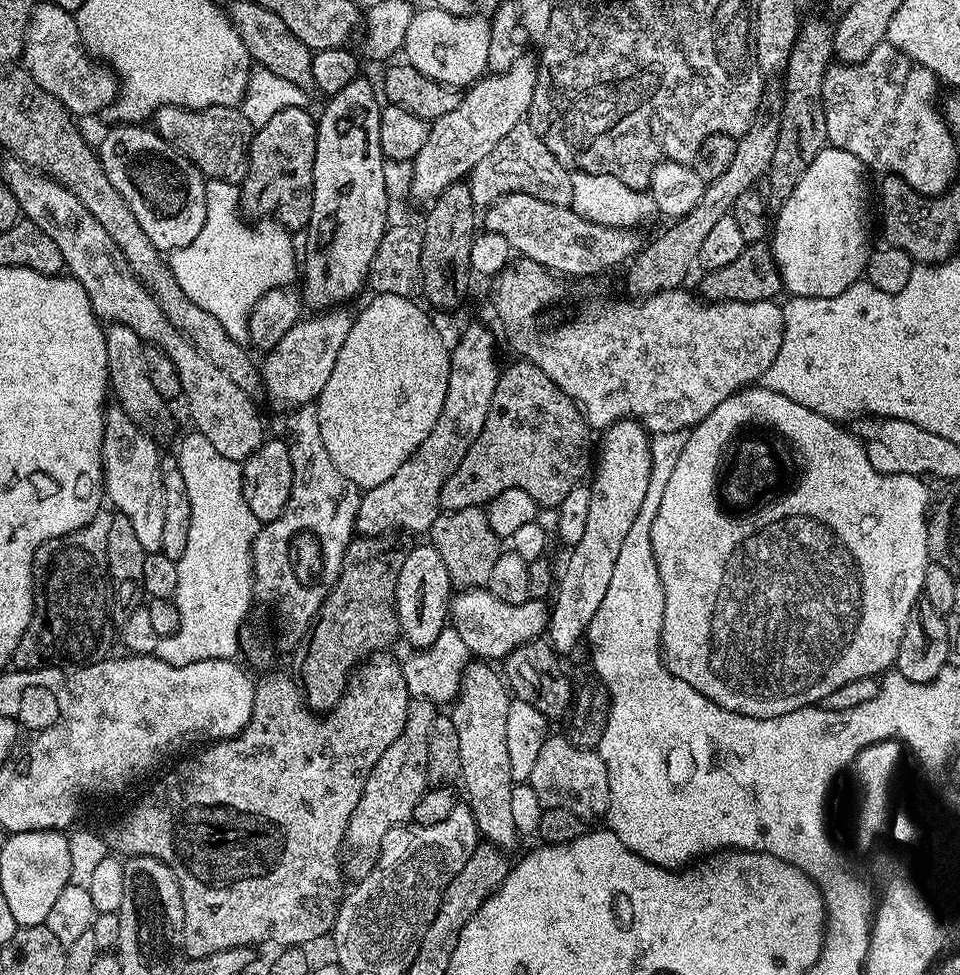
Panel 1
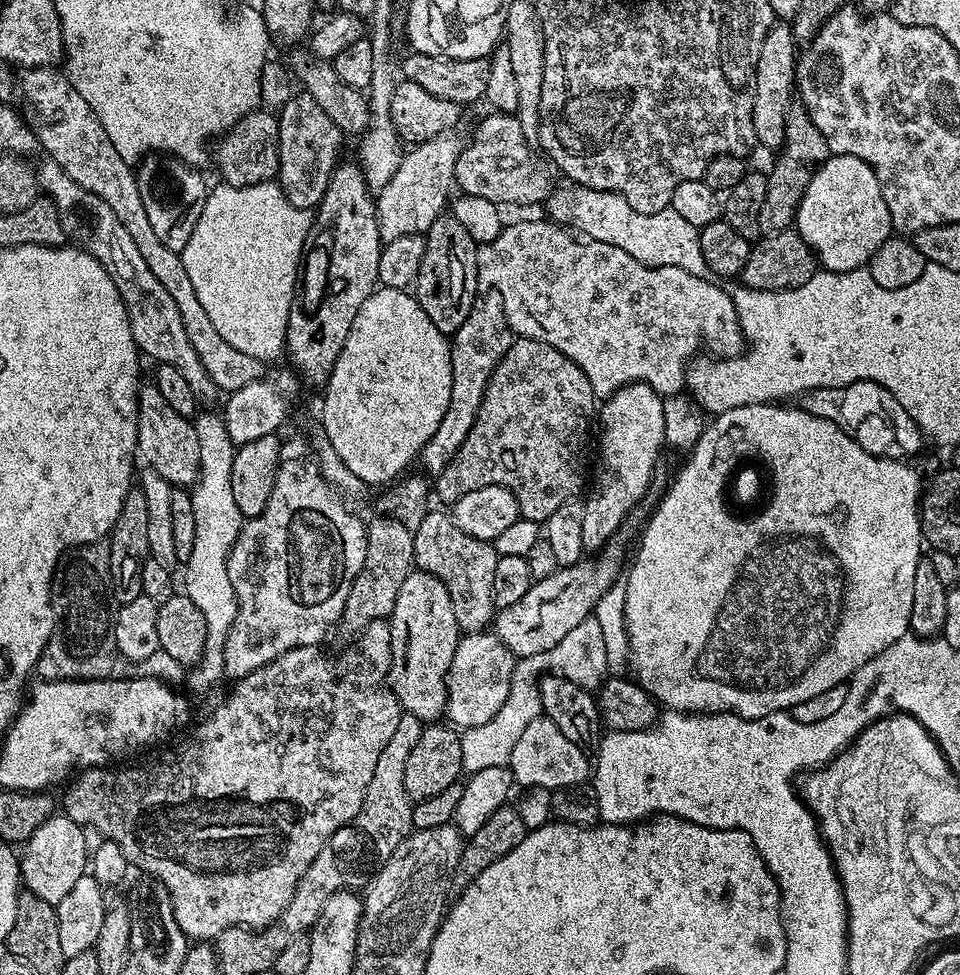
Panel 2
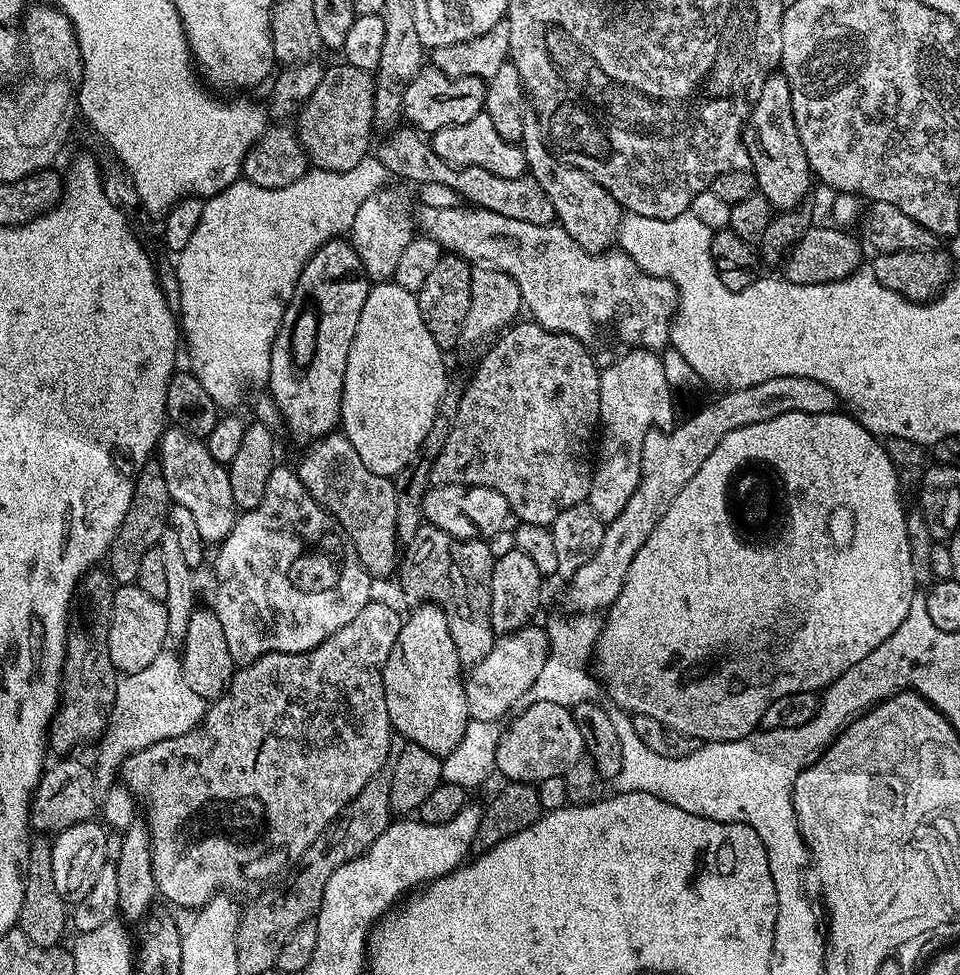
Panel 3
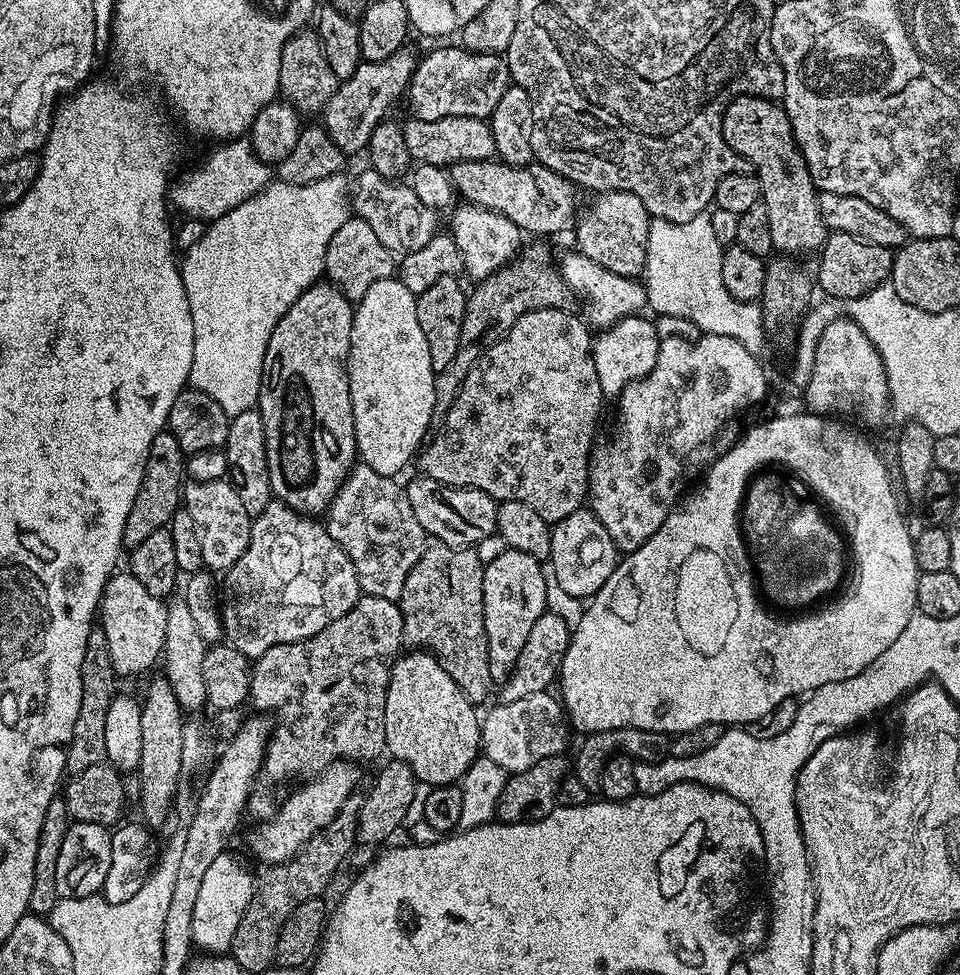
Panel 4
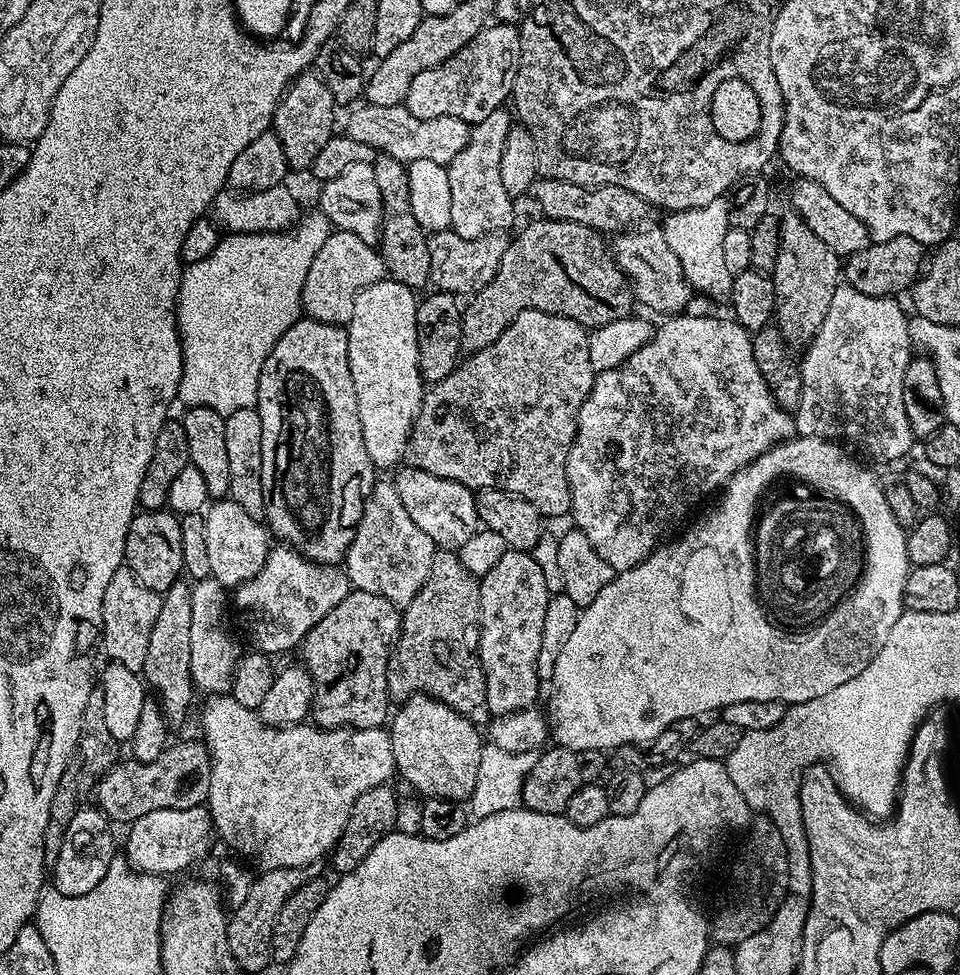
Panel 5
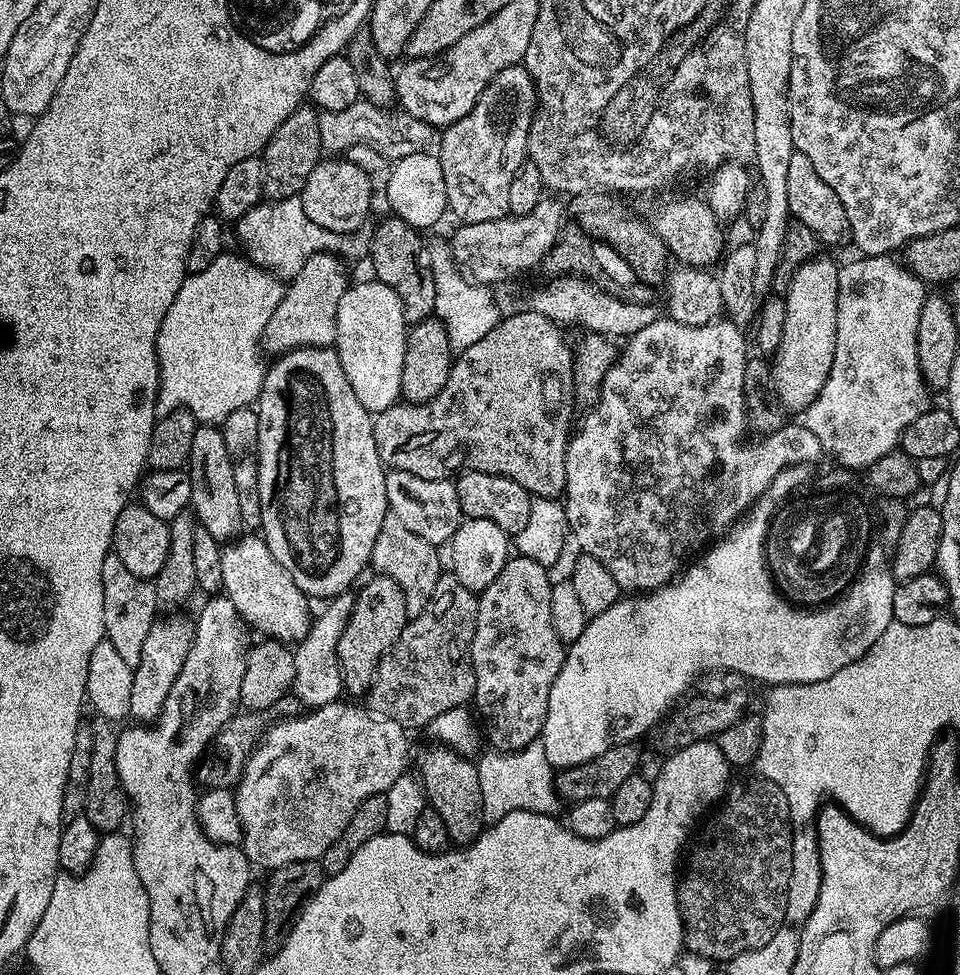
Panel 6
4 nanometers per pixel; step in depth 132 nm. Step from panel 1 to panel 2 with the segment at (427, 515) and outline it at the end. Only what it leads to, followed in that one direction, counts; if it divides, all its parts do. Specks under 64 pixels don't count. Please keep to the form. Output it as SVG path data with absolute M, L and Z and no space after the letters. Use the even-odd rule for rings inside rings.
M484 294L477 298L466 322L458 326L458 330L450 340L452 350L450 406L446 406L446 414L442 414L442 422L438 422L438 430L434 430L434 438L430 438L430 442L426 442L426 446L420 451L418 460L419 463L424 463L425 473L438 474L450 463L454 454L458 454L462 442L466 442L466 434L470 434L470 426L474 426L474 418L478 418L486 386L498 362L512 345L513 339L514 333L506 322L500 297L495 294Z

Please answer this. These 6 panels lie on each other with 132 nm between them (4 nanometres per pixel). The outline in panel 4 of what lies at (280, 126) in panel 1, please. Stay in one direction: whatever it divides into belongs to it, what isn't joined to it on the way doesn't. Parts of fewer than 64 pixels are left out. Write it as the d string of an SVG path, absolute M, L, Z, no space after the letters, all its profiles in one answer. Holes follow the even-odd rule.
M399 48L382 62L362 62L358 70L350 74L350 78L339 81L336 92L322 109L322 127L330 134L334 146L338 146L346 154L363 153L367 149L370 134L374 134L374 126L378 126L389 115L388 107L399 96L401 99L407 93L408 83L411 82L418 63L418 56L410 48Z

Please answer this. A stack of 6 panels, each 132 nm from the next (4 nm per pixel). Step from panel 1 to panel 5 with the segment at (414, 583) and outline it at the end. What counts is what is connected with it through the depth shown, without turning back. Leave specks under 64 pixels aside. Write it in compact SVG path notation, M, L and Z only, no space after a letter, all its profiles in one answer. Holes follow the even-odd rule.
M423 694L410 697L397 708L400 709L397 712L395 709L390 720L390 731L398 776L414 791L421 792L421 797L467 801L468 796L474 794L474 782L478 782L478 762L482 762L482 750L485 746L485 741L480 740L479 730L468 721L471 719L465 713L456 712L434 697Z

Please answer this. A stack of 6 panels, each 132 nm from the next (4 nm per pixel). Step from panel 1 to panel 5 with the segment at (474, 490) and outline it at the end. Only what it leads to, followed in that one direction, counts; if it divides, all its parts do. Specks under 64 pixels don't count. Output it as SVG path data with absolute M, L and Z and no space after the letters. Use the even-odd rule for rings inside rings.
M522 310L514 318L514 322L510 322L510 326L506 326L506 330L502 330L502 334L498 334L498 338L494 338L494 342L490 342L490 346L461 359L449 376L442 378L442 382L431 385L425 391L424 401L420 403L420 413L412 423L412 430L408 433L408 439L404 445L403 459L406 461L407 467L426 470L426 474L434 474L438 478L457 480L462 486L473 490L497 488L503 492L512 492L516 496L526 498L526 502L530 502L530 506L537 508L541 517L544 518L548 518L548 516L567 517L572 511L572 495L570 494L570 482L566 478L566 458L570 454L570 446L576 437L578 414L598 375L592 369L590 362L588 334L589 329L583 328L578 322L565 316L542 310Z

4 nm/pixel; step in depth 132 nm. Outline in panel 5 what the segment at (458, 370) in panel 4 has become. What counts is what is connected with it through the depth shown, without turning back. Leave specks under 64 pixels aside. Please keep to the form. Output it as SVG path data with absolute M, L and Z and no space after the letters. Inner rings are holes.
M539 219L533 224L526 225L516 237L513 235L509 239L506 254L502 254L500 259L498 274L494 274L494 278L486 282L486 286L482 286L482 290L478 290L467 301L460 317L461 353L471 354L490 346L490 342L494 342L494 338L498 338L498 334L502 334L502 330L506 330L506 326L514 322L518 313L528 310L528 294L526 294L528 290L522 290L522 288L524 288L524 282L528 280L528 274L524 276L524 270L528 270L528 266L524 264L530 264L532 248L550 248L552 252L556 252L566 262L566 268L570 270L572 278L580 280L592 294L596 294L602 300L607 297L623 298L632 289L623 270L613 260L605 237L596 229L582 226L578 222Z

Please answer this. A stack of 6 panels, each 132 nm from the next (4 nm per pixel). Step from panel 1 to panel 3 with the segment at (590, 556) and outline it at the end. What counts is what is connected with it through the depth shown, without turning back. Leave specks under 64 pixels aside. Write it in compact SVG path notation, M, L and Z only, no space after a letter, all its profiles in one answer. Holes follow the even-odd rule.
M634 348L601 371L599 427L602 431L598 436L598 459L586 501L600 520L607 522L618 518L618 514L626 510L630 494L638 490L642 442L649 430L664 430L673 423L672 396L674 389L666 382L660 356L647 348Z

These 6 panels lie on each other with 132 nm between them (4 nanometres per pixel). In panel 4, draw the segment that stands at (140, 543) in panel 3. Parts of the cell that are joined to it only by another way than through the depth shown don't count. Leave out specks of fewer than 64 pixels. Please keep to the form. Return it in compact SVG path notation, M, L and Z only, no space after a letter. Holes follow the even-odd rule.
M167 430L158 434L154 442L150 442L150 454L146 458L146 470L142 478L142 486L138 486L138 498L134 498L134 506L130 506L130 514L124 527L124 548L131 550L140 542L150 538L154 530L162 530L171 525L174 514L182 507L184 485L186 483L186 454L182 446L178 446L178 438Z

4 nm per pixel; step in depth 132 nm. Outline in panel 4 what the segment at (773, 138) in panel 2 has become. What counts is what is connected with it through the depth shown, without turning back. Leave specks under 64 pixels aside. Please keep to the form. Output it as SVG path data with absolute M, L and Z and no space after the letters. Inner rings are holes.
M737 96L724 109L722 130L728 145L752 163L754 174L760 179L762 202L770 217L773 249L796 258L819 253L830 229L824 224L816 183L796 145L790 118L783 107L763 96Z

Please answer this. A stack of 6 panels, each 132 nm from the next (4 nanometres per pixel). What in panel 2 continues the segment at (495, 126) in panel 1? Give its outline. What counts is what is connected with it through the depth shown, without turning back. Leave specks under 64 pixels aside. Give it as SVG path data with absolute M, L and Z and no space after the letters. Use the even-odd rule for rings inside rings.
M445 134L425 144L409 147L401 155L398 170L394 170L394 178L383 181L381 188L384 189L380 193L377 191L374 196L381 241L403 238L405 234L415 232L427 233L429 226L445 211L453 195L461 147L462 140L456 134Z

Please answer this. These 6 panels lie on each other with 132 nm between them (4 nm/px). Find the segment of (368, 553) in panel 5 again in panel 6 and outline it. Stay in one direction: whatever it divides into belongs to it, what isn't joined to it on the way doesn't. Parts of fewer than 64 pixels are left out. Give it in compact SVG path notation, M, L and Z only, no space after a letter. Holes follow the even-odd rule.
M389 515L382 522L382 530L378 530L378 538L374 538L374 550L370 561L371 567L379 575L389 576L398 582L402 594L406 598L406 614L409 618L422 614L434 594L434 586L438 586L442 575L440 556L437 545L426 542L426 538L418 538L402 521Z

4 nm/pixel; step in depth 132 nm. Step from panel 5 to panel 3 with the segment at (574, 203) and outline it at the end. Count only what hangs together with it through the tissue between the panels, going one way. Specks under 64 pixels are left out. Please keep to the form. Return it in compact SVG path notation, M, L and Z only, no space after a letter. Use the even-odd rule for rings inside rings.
M411 126L400 127L393 127L392 137L382 141L380 145L377 143L374 148L376 159L382 162L389 177L397 176L400 180L409 180L413 186L439 182L457 192L461 201L477 208L485 208L487 212L502 214L502 218L518 218L518 222L534 222L534 226L555 221L554 206L550 206L546 190L538 186L533 176L525 174L518 178L498 178L498 174L490 174L490 170L482 170L478 166L455 168L453 164L442 162L442 158L434 154L429 141L417 129Z

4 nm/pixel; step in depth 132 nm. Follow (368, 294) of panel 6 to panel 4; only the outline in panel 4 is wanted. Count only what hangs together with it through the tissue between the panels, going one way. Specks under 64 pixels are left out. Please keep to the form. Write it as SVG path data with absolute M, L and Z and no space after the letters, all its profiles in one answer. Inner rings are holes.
M398 278L374 282L374 286L370 286L370 290L366 290L366 294L355 305L346 367L359 459L378 474L395 477L400 474L396 472L402 471L411 460L413 463L433 427L436 405L434 378L437 374L430 362L430 346L426 346L426 334L422 334L422 326L418 326L416 295L406 290Z

